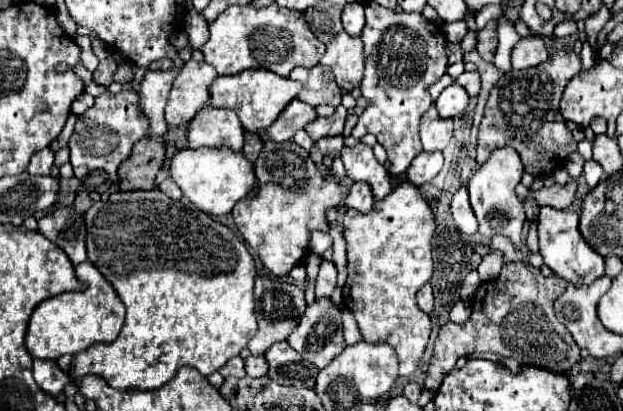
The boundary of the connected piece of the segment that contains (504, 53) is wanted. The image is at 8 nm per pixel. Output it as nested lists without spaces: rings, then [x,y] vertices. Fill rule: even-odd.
[[[505,16],[497,18],[497,38],[499,38],[499,44],[497,44],[497,54],[495,54],[493,64],[497,68],[501,68],[501,72],[507,72],[507,70],[511,70],[509,58],[511,58],[513,46],[519,40],[519,34],[515,32],[513,22],[509,18],[505,18]]]

